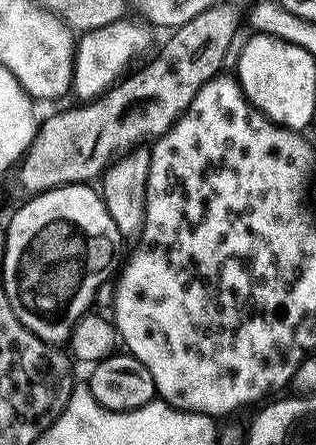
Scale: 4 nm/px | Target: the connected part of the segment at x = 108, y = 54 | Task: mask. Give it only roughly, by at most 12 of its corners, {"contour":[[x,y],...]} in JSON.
{"contour":[[122,18],[77,39],[72,94],[105,94],[141,56],[146,30]]}

